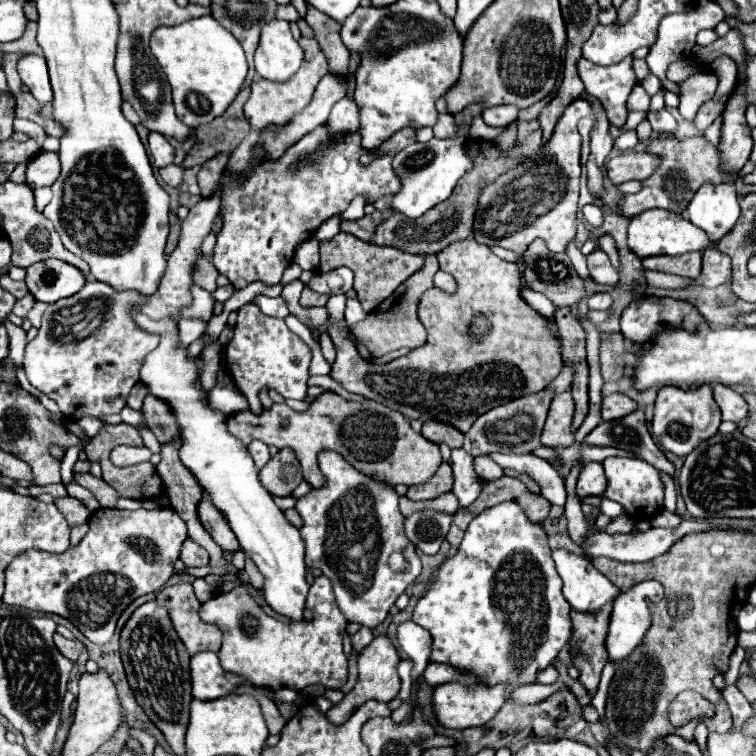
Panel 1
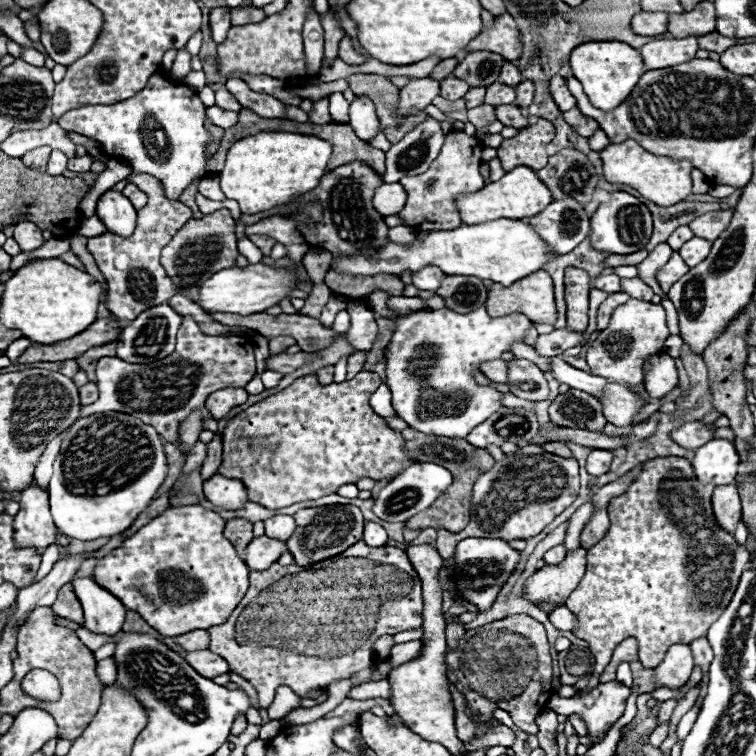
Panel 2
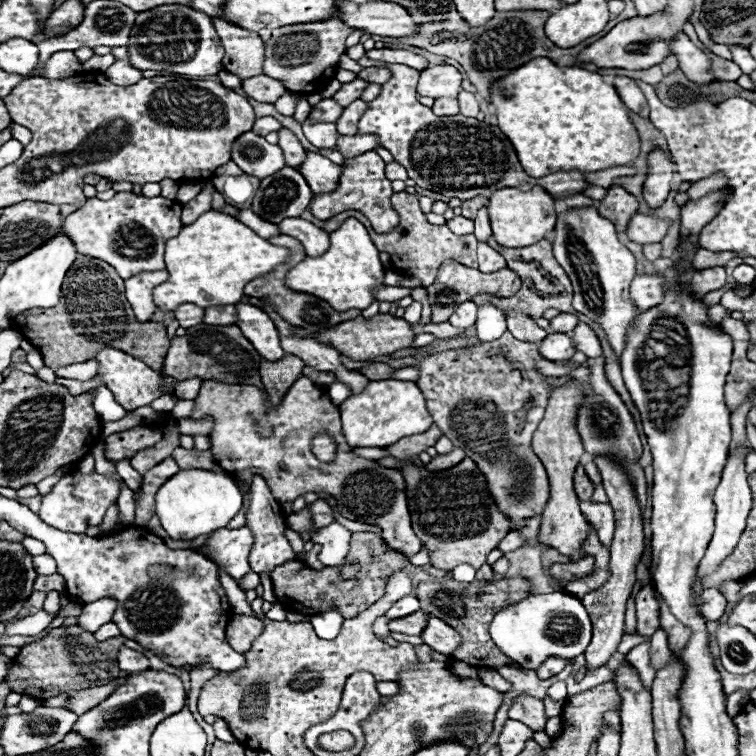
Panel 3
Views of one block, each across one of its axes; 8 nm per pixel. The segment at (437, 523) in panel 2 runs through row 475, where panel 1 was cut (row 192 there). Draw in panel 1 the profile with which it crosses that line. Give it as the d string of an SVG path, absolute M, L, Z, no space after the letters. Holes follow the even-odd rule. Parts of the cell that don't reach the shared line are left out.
M540 130L532 132L520 146L512 146L512 150L508 154L500 154L500 150L496 150L496 146L492 146L492 142L484 142L484 144L490 144L490 146L480 146L480 150L488 150L490 156L476 156L476 166L468 174L464 174L464 178L460 178L460 182L456 184L450 198L446 198L444 202L440 202L432 210L424 212L420 218L412 218L412 220L400 212L392 212L378 226L376 238L372 238L372 244L394 246L394 248L400 248L400 250L410 252L410 254L438 254L440 250L444 250L452 242L468 238L472 232L472 226L474 226L474 214L478 210L480 192L490 182L494 182L502 172L510 170L514 164L520 164L526 158L536 156L540 146L542 146L542 134L540 134Z

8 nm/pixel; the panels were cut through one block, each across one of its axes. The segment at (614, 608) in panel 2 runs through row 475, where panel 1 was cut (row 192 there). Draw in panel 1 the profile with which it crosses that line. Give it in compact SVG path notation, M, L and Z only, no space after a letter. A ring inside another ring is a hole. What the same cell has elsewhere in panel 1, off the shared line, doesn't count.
M694 136L686 140L672 140L672 138L654 138L648 146L648 152L662 156L662 166L644 180L644 188L634 196L624 196L620 200L622 214L636 216L650 208L666 208L670 212L682 214L692 200L694 192L704 182L724 182L724 170L720 166L718 150L712 148L704 136Z

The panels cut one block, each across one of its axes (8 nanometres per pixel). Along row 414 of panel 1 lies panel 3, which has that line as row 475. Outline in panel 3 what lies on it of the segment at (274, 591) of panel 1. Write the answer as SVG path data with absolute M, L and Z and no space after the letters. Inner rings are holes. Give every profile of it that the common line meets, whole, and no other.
M190 468L164 482L156 494L156 514L174 540L192 540L224 528L242 508L242 492L230 476L214 470Z

